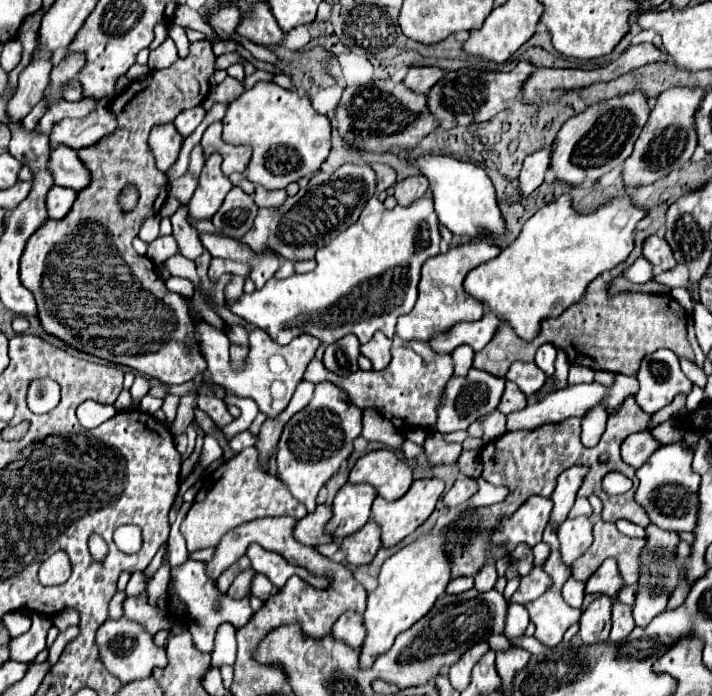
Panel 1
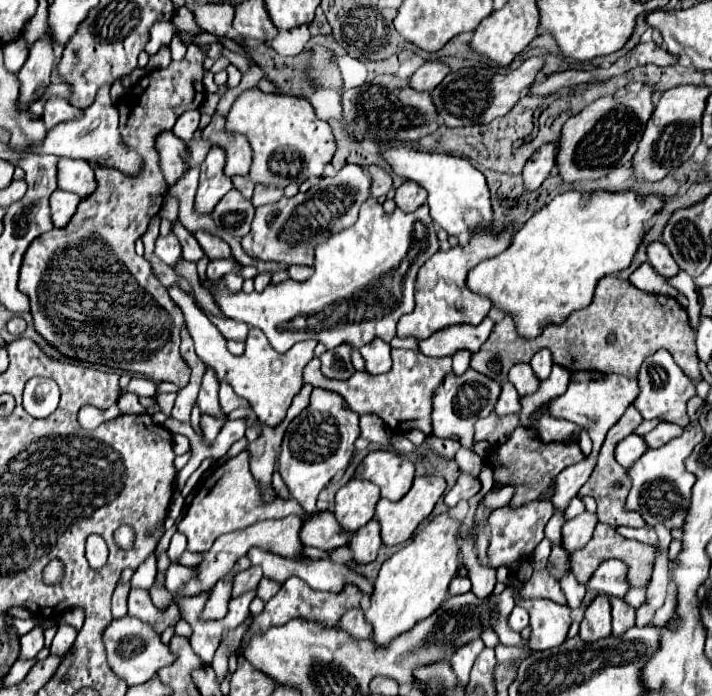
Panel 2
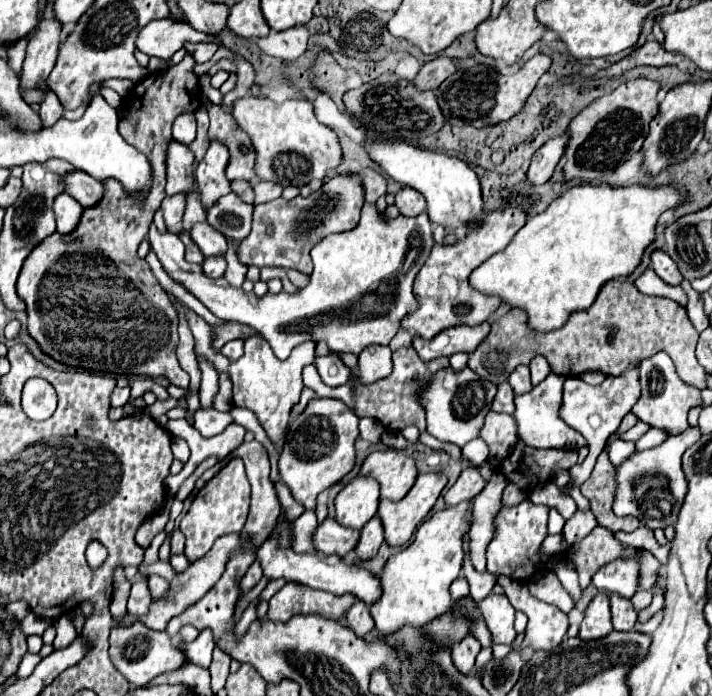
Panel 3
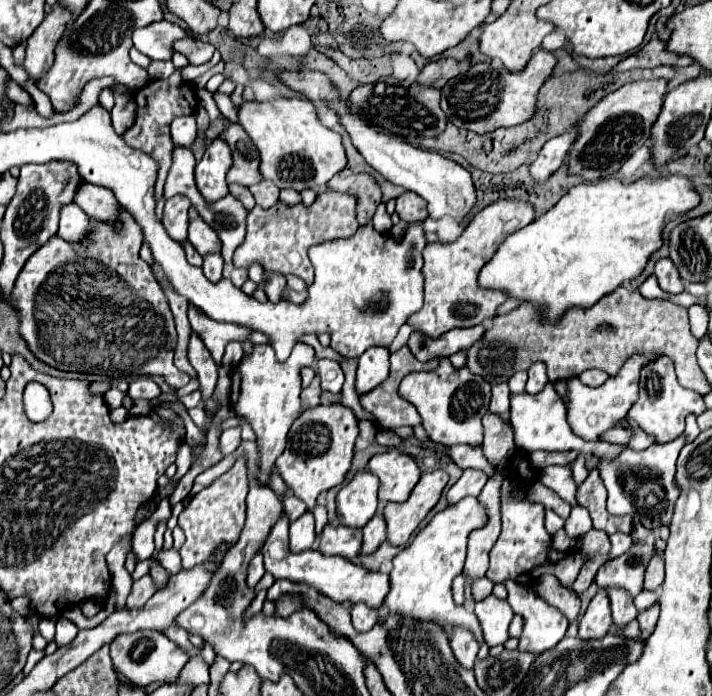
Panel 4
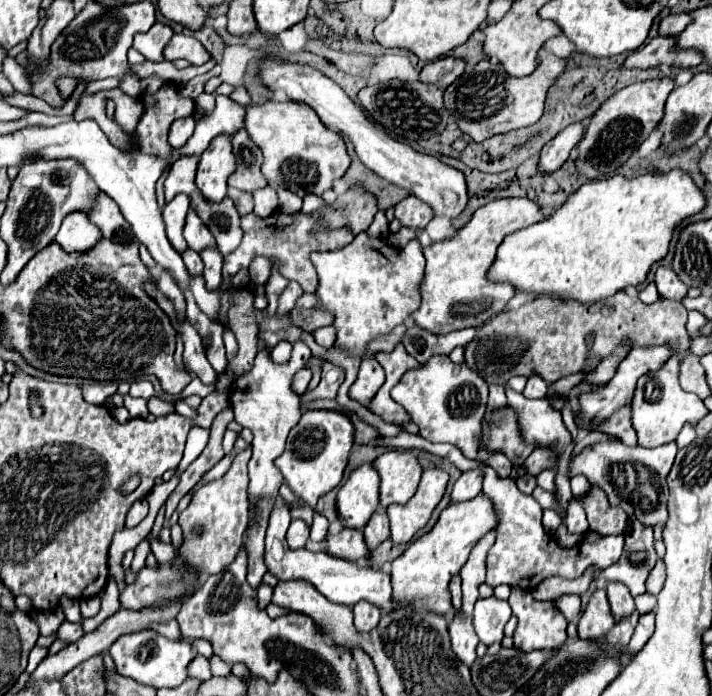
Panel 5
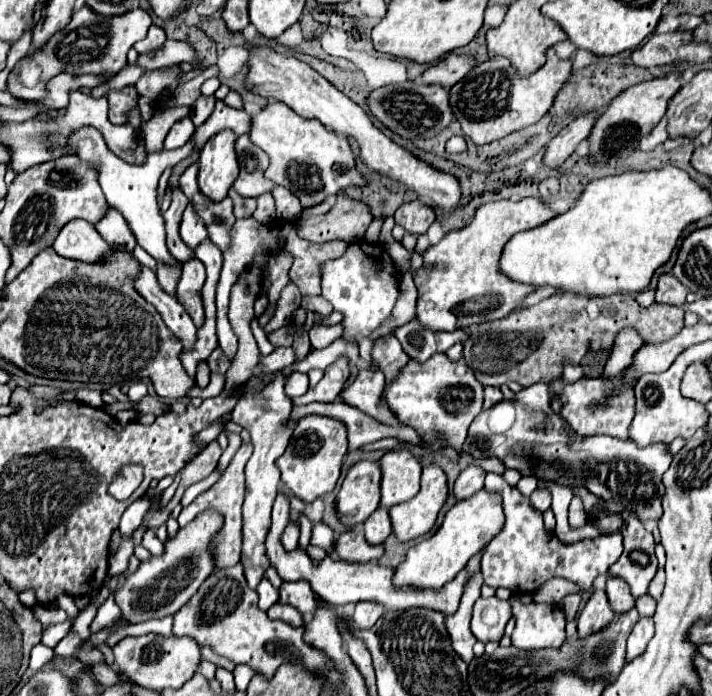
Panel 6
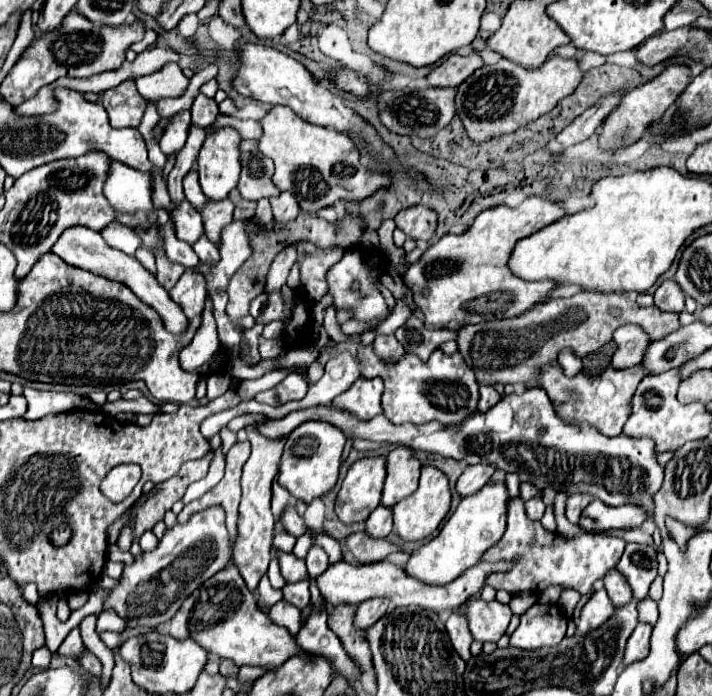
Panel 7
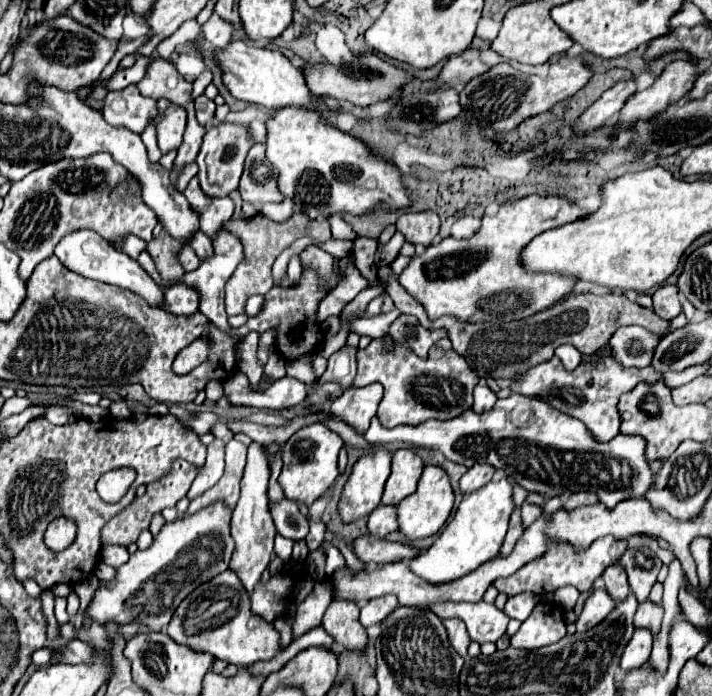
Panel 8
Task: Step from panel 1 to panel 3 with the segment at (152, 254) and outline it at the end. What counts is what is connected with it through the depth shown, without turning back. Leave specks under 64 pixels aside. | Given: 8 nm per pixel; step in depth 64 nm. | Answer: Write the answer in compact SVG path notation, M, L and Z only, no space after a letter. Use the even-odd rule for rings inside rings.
M364 204L360 224L352 232L326 236L312 248L314 272L306 288L296 294L282 290L278 296L266 294L264 298L256 298L254 292L234 288L224 278L212 280L198 264L186 262L182 240L174 234L160 234L154 222L150 224L148 240L174 282L194 294L216 318L248 324L258 330L280 360L286 360L290 350L304 340L326 340L332 352L352 354L360 354L370 344L388 346L402 318L418 308L412 290L414 278L434 246L426 214L416 218L398 216L396 220L384 222L376 206Z

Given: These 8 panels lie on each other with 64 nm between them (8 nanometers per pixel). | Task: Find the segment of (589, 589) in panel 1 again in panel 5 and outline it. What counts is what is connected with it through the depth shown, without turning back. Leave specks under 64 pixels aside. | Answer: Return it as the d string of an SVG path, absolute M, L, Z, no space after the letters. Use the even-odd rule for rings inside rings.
M630 518L628 530L624 532L624 552L620 560L600 572L606 582L622 582L630 588L632 596L646 592L646 578L656 564L654 536L652 528L640 524L636 518Z

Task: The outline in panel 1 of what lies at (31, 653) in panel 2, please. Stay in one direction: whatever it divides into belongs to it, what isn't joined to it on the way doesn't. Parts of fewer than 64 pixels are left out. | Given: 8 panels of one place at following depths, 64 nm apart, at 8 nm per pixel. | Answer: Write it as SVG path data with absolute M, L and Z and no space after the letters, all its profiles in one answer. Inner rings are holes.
M34 614L32 628L26 634L10 640L10 658L16 662L32 662L36 654L46 648L46 632L50 626L52 622L46 616Z

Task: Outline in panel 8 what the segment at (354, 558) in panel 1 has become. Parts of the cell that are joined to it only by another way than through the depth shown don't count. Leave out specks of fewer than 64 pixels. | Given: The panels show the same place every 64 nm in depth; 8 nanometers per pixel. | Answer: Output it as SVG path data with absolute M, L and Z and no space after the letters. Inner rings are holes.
M380 504L368 518L368 530L376 538L384 538L390 532L398 530L398 520L396 520L396 506L384 506Z

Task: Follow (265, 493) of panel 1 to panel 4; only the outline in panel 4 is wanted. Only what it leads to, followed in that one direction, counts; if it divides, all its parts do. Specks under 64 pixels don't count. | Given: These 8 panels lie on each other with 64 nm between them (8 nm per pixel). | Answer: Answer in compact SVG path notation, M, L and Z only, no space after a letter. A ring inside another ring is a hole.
M240 456L226 474L222 474L218 480L214 480L210 486L198 492L178 516L178 526L186 534L186 542L180 548L184 570L208 562L220 544L232 546L240 538L246 520L246 494L248 494L246 470L248 470L246 458Z

